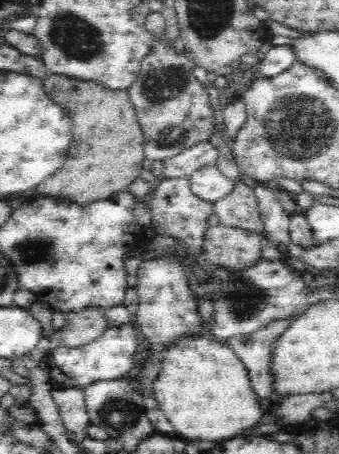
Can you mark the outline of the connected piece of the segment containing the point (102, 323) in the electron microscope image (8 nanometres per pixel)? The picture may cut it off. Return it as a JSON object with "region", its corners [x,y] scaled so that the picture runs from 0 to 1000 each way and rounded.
{"region":[[[260,678],[233,687],[204,687],[171,727],[174,762],[198,769],[239,767],[298,742],[316,722],[310,683]]]}

